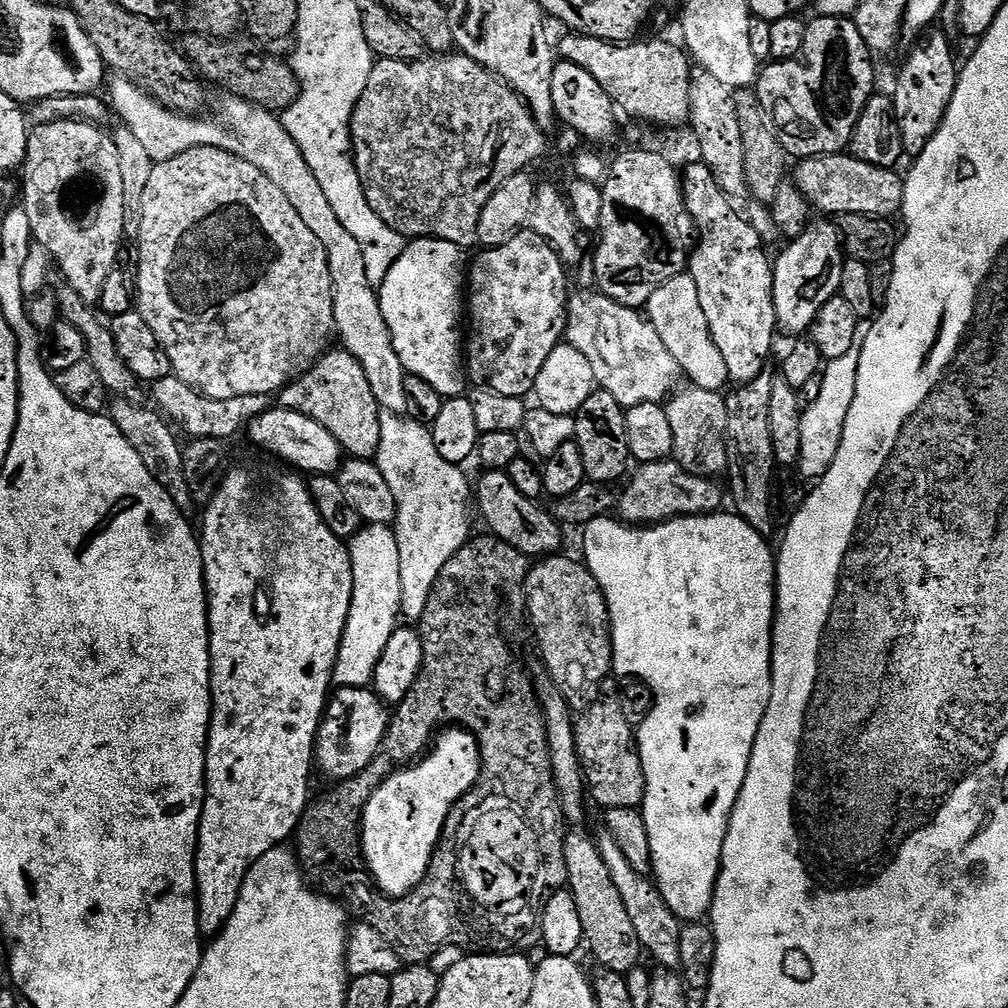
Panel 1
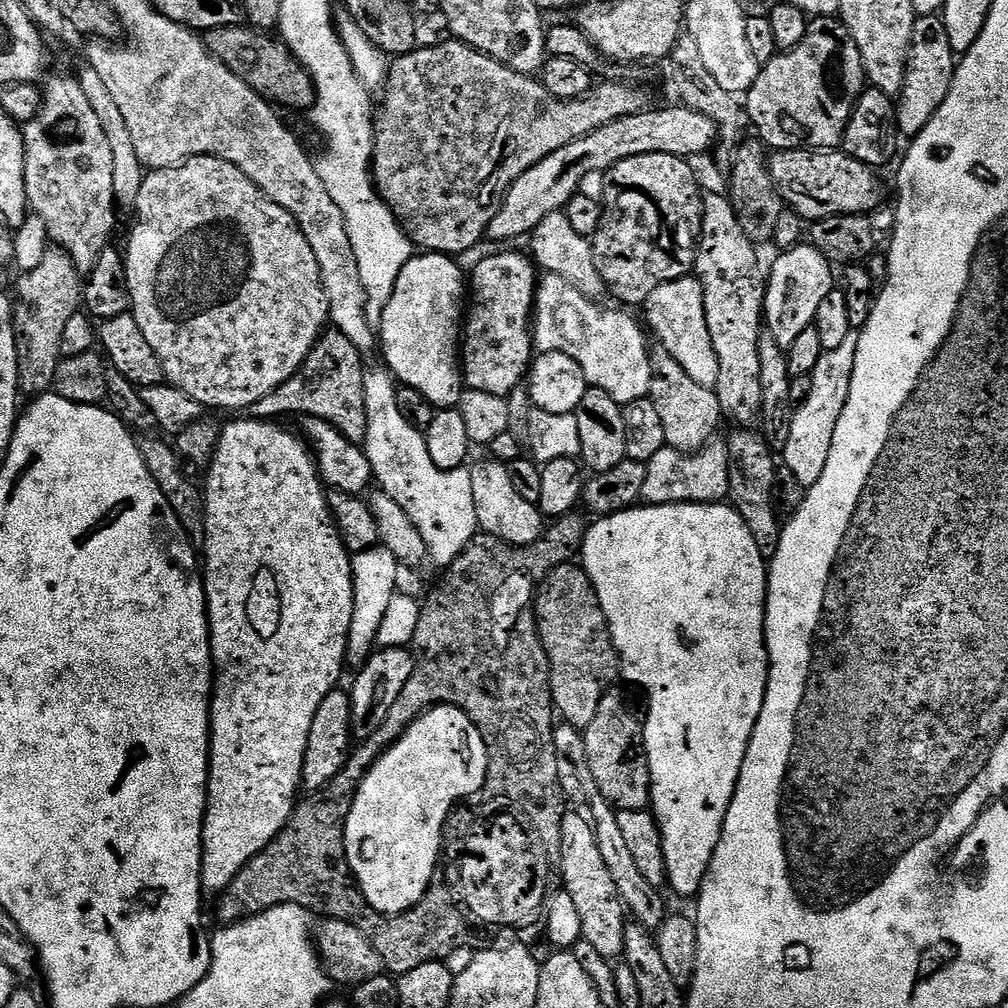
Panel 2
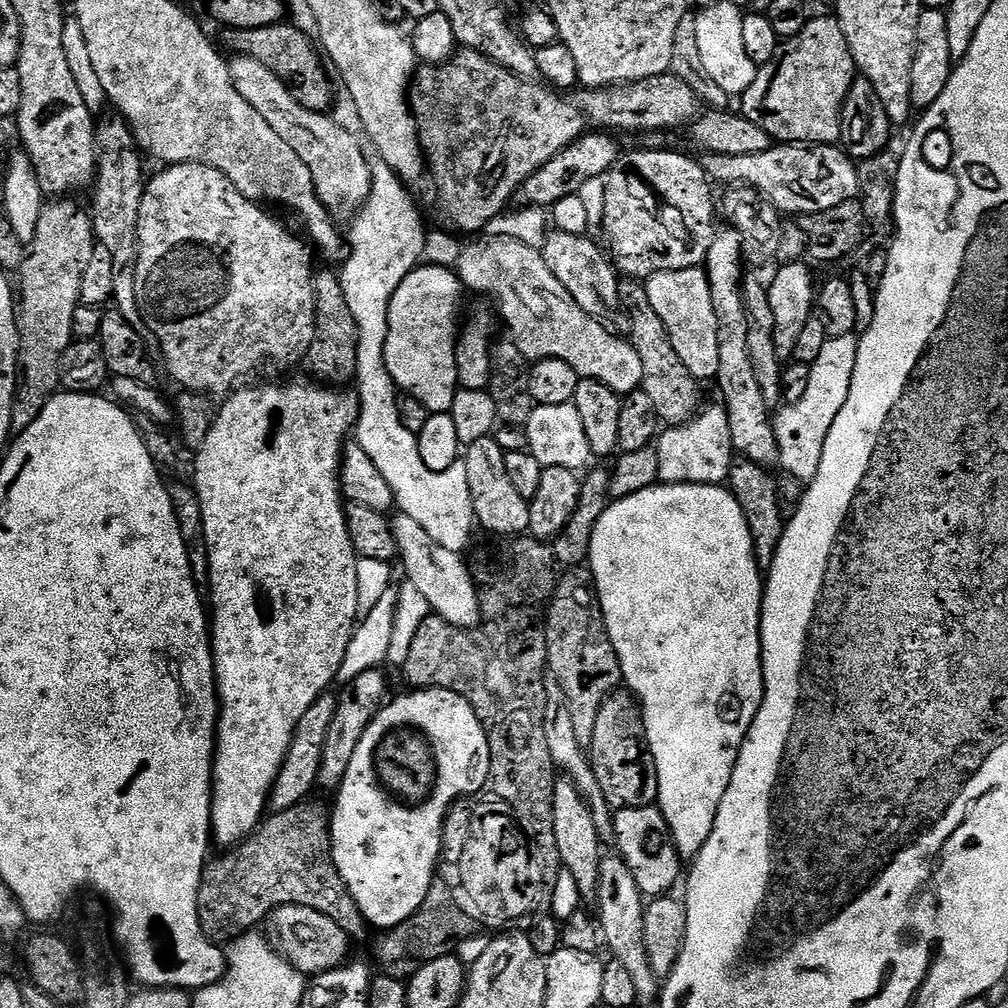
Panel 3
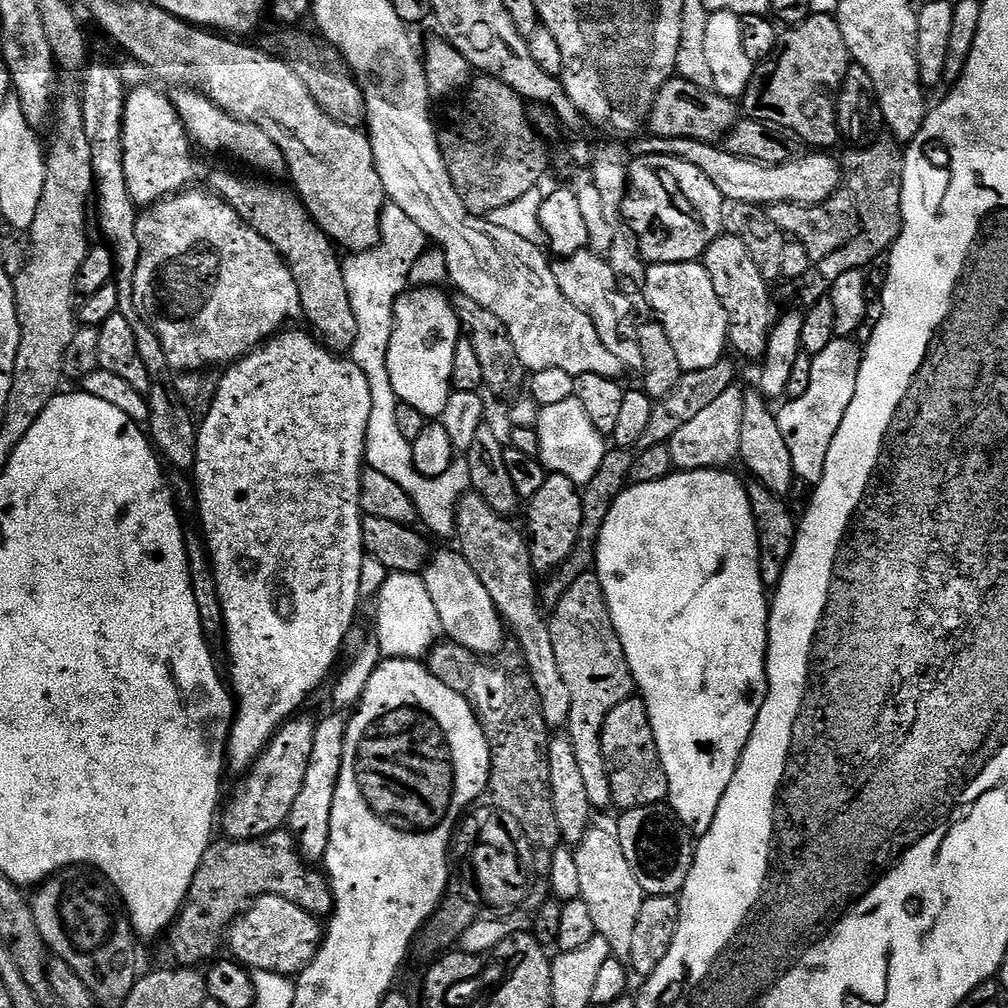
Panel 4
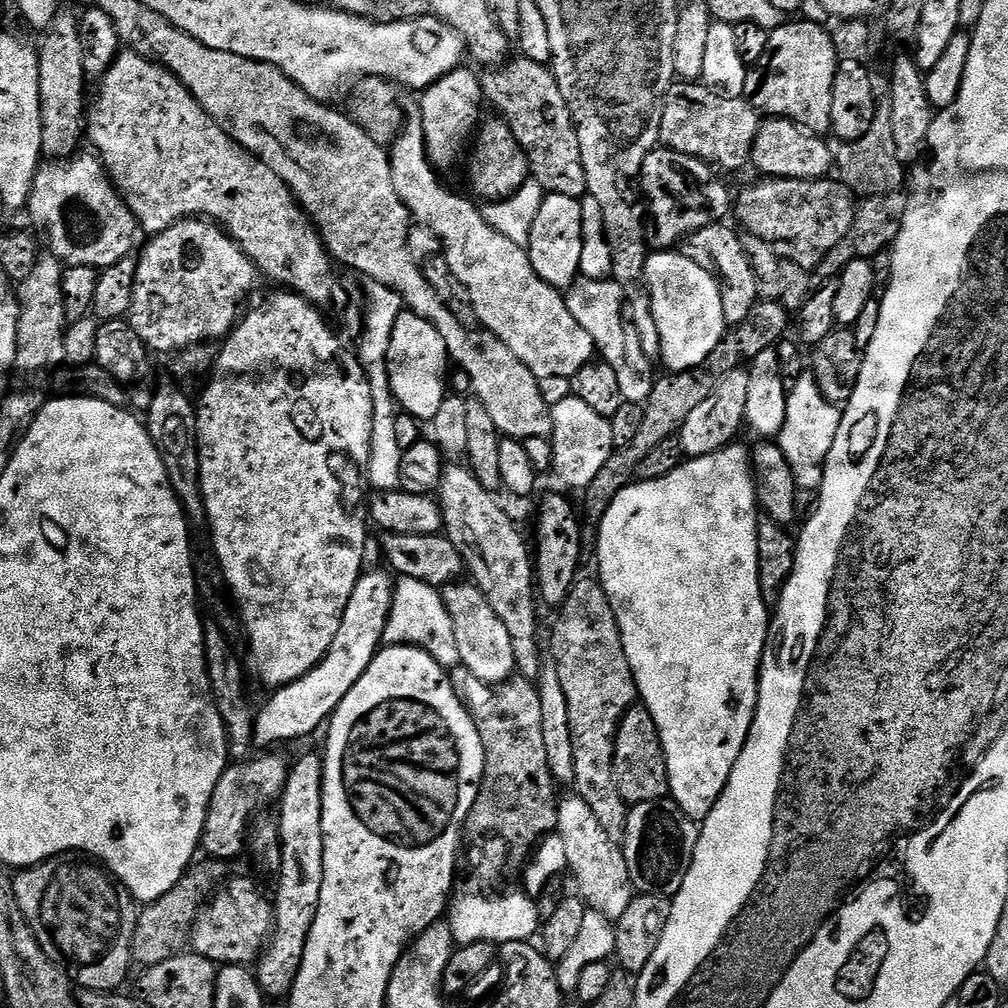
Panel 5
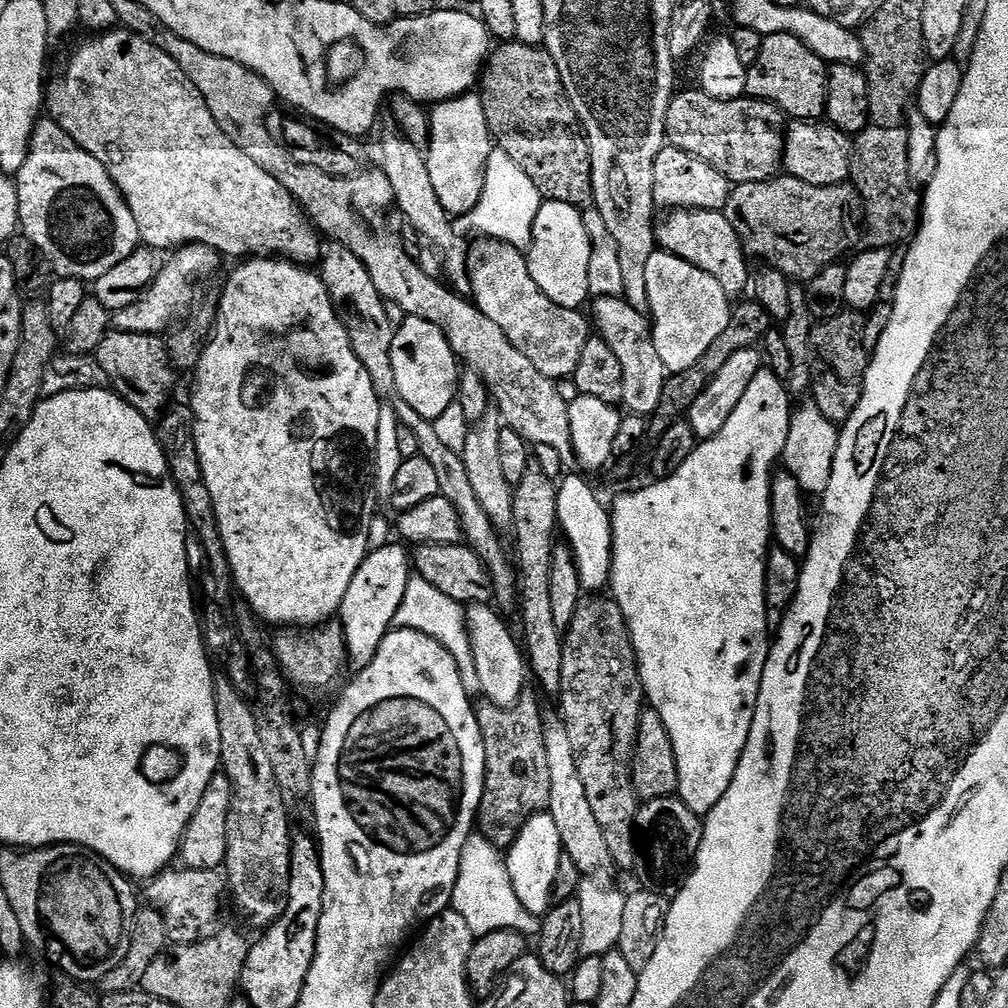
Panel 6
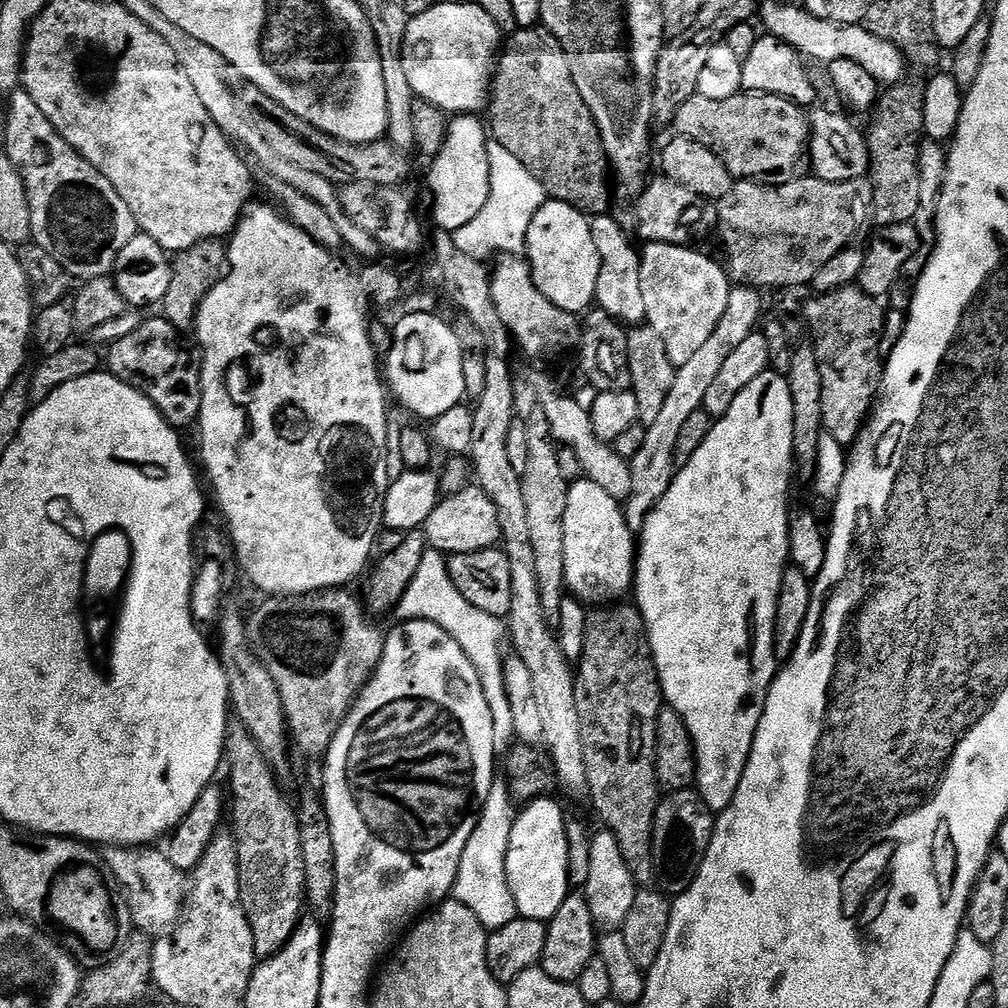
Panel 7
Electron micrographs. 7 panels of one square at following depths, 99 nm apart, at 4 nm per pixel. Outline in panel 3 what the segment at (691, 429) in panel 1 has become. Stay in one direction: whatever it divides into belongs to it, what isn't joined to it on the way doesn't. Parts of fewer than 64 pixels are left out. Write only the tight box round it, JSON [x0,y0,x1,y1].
[618,278,701,425]

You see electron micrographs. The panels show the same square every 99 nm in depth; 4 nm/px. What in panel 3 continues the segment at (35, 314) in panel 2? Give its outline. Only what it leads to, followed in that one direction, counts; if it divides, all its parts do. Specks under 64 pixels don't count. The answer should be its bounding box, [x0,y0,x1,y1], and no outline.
[12,198,98,434]

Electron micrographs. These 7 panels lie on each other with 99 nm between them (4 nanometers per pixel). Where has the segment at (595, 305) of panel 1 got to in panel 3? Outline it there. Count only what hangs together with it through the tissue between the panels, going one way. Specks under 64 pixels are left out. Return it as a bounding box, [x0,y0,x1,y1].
[458,239,643,394]

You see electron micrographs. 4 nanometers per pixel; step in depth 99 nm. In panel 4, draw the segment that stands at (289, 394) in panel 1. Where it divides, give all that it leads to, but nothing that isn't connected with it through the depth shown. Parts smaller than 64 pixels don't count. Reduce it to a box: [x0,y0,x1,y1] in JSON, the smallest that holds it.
[215,172,358,354]

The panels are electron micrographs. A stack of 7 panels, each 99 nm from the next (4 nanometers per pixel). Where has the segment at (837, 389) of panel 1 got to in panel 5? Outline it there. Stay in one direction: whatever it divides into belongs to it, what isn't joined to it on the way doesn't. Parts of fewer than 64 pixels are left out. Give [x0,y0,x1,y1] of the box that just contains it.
[778,376,841,489]

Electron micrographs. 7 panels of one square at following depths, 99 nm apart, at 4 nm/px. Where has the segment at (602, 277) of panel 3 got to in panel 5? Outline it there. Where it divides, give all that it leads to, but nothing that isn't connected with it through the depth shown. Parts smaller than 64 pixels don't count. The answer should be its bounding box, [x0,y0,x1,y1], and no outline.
[564,277,653,404]

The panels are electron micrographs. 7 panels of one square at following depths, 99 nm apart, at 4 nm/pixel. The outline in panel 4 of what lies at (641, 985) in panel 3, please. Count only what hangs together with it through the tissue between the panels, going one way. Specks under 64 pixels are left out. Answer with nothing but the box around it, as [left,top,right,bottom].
[574,827,646,958]

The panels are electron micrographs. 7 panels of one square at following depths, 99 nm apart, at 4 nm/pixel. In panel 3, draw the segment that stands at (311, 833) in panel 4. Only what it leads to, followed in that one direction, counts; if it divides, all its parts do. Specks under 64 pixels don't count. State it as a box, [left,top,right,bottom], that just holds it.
[318,667,389,789]

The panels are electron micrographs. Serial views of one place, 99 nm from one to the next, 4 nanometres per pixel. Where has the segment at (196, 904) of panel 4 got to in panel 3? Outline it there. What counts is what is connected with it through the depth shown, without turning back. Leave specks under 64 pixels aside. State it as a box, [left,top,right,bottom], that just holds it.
[200,803,358,942]

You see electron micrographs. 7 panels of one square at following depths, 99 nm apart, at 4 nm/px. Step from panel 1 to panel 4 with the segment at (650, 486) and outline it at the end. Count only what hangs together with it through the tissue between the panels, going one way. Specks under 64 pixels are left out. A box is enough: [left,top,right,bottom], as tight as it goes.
[668,386,745,472]

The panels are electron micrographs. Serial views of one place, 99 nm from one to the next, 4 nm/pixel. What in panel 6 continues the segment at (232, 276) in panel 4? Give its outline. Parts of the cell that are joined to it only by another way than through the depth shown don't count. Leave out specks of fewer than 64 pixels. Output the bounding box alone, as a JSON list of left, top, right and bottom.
[114,244,222,334]

